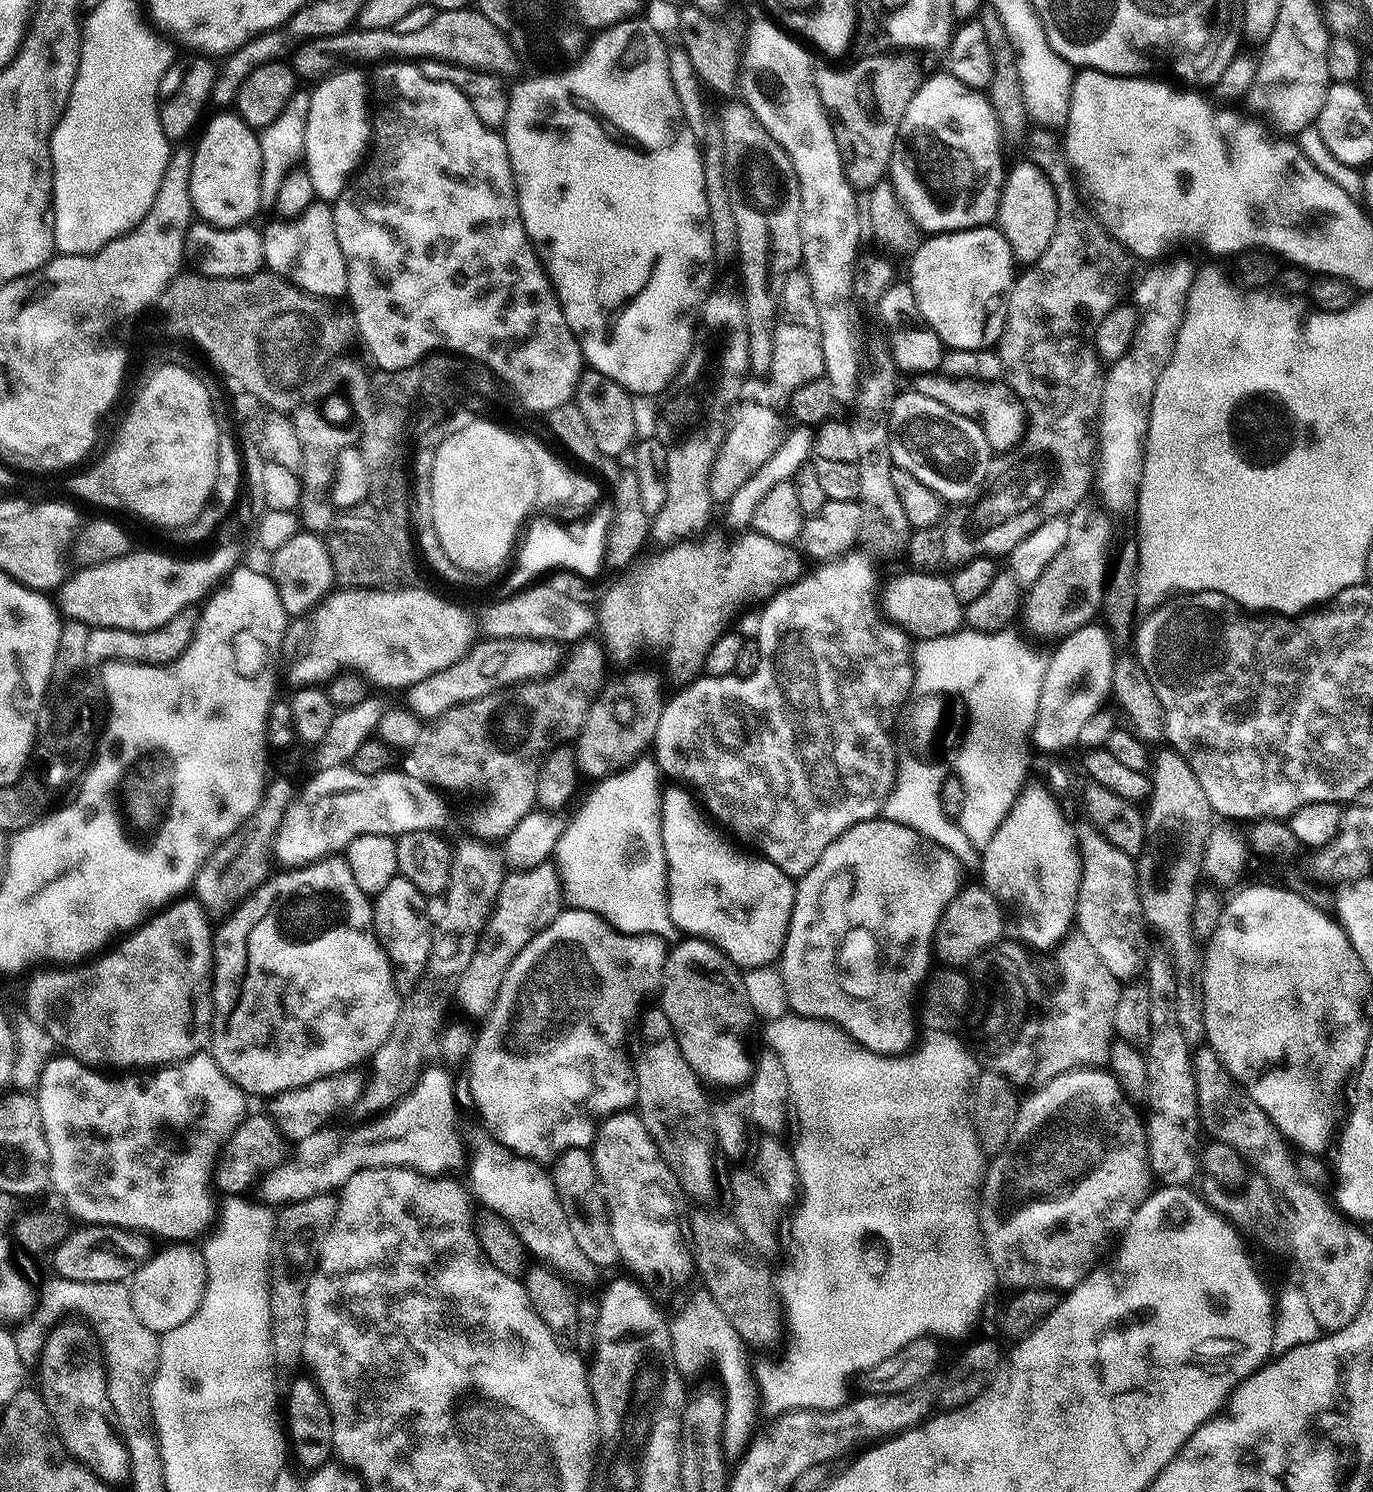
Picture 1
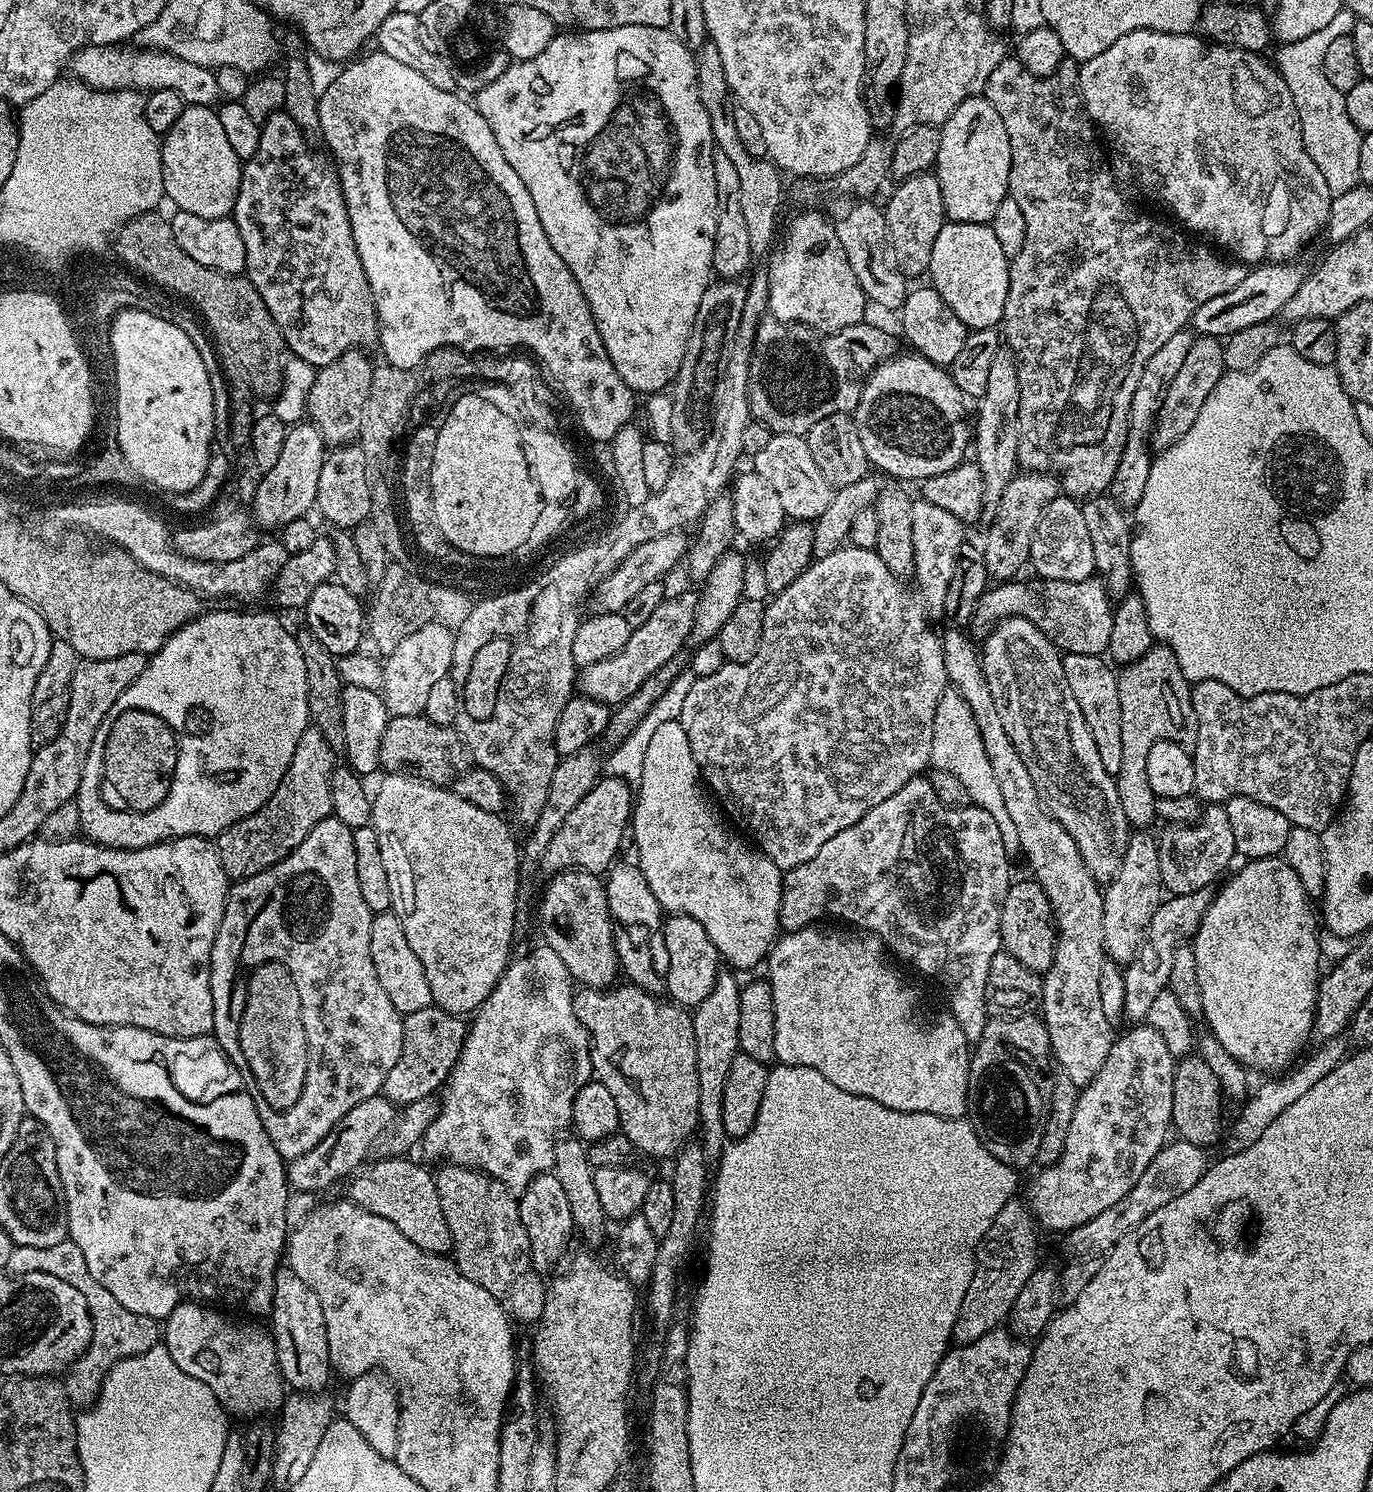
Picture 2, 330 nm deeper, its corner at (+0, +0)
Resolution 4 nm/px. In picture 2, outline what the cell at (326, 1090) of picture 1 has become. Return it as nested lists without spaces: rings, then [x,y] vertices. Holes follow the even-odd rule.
[[[433,1006],[426,1010],[414,1010],[414,1014],[405,1016],[404,1035],[408,1039],[405,1039],[402,1046],[402,1054],[398,1054],[394,1070],[386,1074],[386,1082],[382,1089],[385,1098],[397,1106],[418,1102],[443,1089],[452,1067],[460,1057],[466,1035],[466,1024],[453,1012]]]

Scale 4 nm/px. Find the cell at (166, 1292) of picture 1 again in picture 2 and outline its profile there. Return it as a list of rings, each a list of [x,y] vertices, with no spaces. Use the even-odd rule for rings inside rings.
[[[182,1302],[169,1314],[162,1324],[162,1343],[170,1358],[190,1378],[210,1386],[225,1413],[252,1416],[248,1418],[275,1413],[286,1399],[286,1385],[276,1361],[271,1331],[259,1328],[256,1322],[235,1324],[215,1310],[220,1311],[200,1302]]]

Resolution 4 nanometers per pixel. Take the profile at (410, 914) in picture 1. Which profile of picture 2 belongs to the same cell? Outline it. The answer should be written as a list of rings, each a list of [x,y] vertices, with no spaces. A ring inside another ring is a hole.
[[[391,910],[373,915],[370,926],[370,962],[374,962],[374,974],[378,974],[382,991],[390,997],[394,1010],[398,1010],[401,1016],[414,1014],[414,1010],[433,1007],[430,982],[426,982],[426,970],[422,970],[422,961],[418,954],[414,954],[410,941],[406,939],[402,922],[398,922]]]

